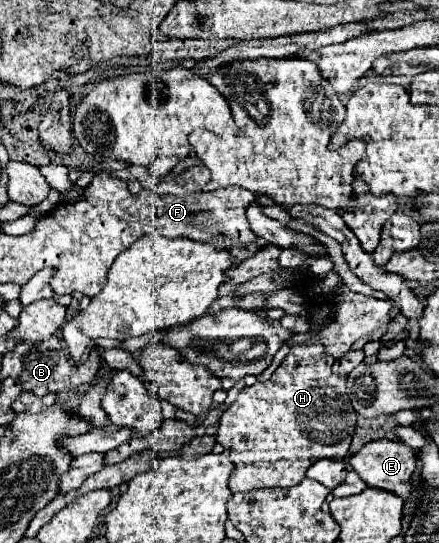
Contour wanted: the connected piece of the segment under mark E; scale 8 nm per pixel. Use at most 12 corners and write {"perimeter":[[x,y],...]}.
{"perimeter":[[371,441],[347,461],[369,487],[409,501],[417,455]]}

